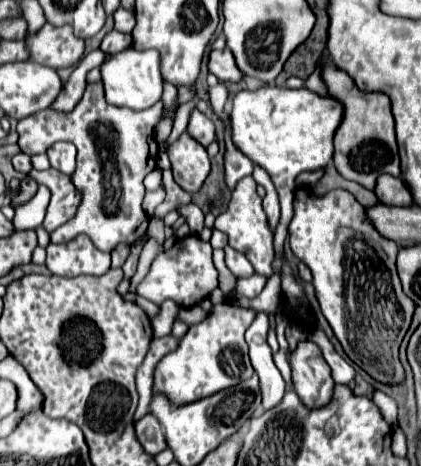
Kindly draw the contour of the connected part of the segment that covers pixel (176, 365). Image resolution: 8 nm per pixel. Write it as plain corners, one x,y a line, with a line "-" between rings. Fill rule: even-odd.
227,300
213,304
209,316
203,322
191,326
179,340
179,346
159,360
155,368
153,392
163,392
173,404
189,404
251,378
253,368
243,336
253,318
253,308
235,306

